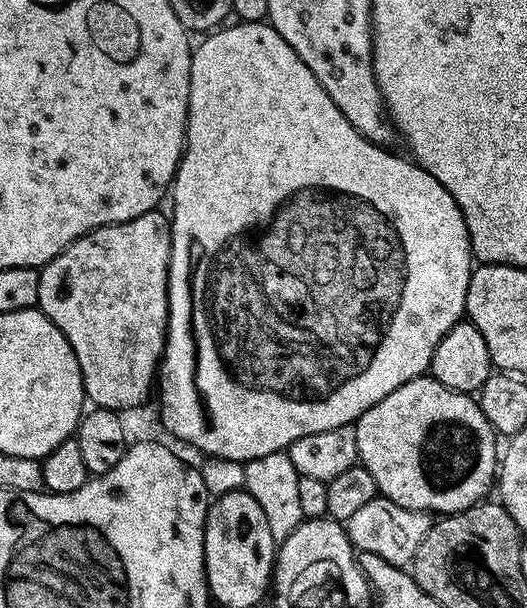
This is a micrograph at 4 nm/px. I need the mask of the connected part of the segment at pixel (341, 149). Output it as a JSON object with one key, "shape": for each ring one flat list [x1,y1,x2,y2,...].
{"shape":[[266,21,261,22,240,22,224,25,214,32,208,33,203,43,196,45,191,51,191,83,189,84,189,108,187,109,187,140,183,147,183,156,179,159,179,167,175,169,175,181,172,182,169,191,169,221,171,223,171,275,167,277,167,304,169,307,169,318,172,323,183,321,191,322,191,350,195,353,195,374,187,366,175,366,175,358,172,351,164,351,161,363,161,390,163,386,163,404,161,403,161,415,164,427,176,434,180,443,187,443,196,446,204,456,212,458,223,458,225,461,235,461,246,463,257,460,258,457,268,456,269,453,286,451,288,446,293,444,293,440,301,440,301,436,313,436,313,432,329,432,329,428,341,428,352,425,364,412,373,404,385,400,389,392,401,388,414,378,422,378,428,373,431,365,431,357,437,348,437,344,459,323,464,317,467,308,467,289,471,279,473,269,473,255,471,252,471,237,467,234,467,225,463,219,461,208,453,196,442,184,429,172,425,172,414,161,406,157,398,158,395,154,390,154,390,149,376,146,374,142,367,141,358,134,345,120,341,108,333,104,329,92,321,88,317,76,309,72,309,68,285,44,285,40]]}

